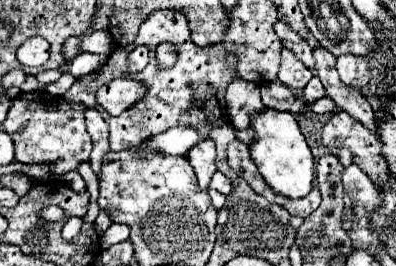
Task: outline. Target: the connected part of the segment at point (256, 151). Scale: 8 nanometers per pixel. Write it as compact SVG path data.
M261 109L251 113L251 129L255 133L255 143L249 145L249 153L259 173L265 177L267 185L285 197L297 199L305 197L313 187L315 179L315 163L311 149L299 129L299 123L293 113L277 111L277 109Z

